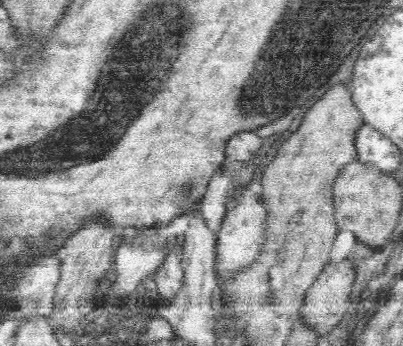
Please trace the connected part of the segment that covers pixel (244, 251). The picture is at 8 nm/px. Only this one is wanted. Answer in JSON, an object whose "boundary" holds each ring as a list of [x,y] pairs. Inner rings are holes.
{"boundary":[[[247,186],[243,187],[237,205],[225,215],[222,227],[218,232],[219,243],[216,248],[216,265],[219,280],[227,281],[227,277],[231,275],[229,269],[238,268],[251,261],[251,257],[256,254],[256,249],[262,242],[262,231],[257,231],[257,229],[262,229],[263,226],[264,215],[262,215],[262,209],[258,205],[256,194],[253,194]]]}

